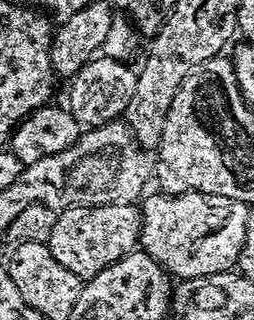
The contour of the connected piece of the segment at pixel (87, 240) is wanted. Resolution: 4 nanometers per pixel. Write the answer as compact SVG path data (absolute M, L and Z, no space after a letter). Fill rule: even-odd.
M105 204L97 208L69 208L55 215L53 232L49 235L47 247L53 257L73 276L86 280L97 276L109 264L121 260L139 246L139 229L143 219L141 210L135 204Z

